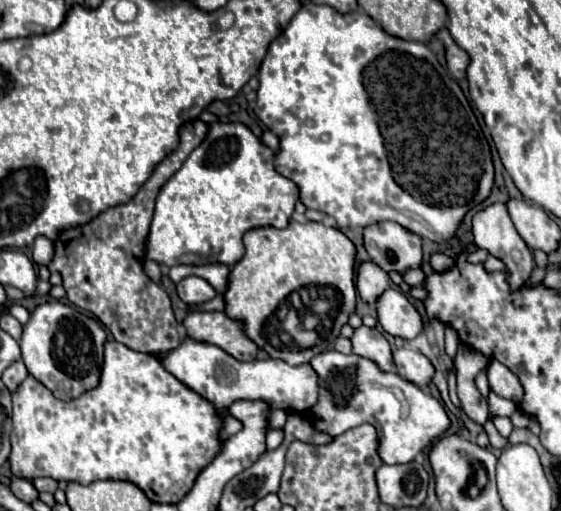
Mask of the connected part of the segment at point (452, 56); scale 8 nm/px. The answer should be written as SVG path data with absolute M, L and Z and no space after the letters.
M447 28L439 30L437 36L439 36L439 40L445 44L445 50L447 50L447 66L449 66L449 70L451 70L451 74L453 74L457 80L465 78L465 70L467 70L467 66L469 66L469 54L467 54L465 50L461 50L461 48L453 42L453 38L451 38L451 34L449 34Z

